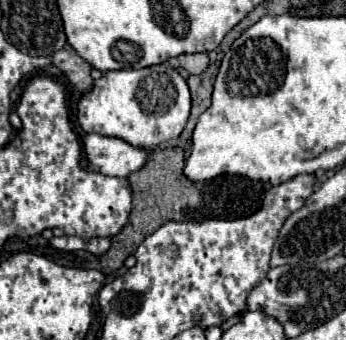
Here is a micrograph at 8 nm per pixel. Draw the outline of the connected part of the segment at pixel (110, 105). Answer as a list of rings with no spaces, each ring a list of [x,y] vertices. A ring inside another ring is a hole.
[[[167,62],[141,70],[105,72],[95,86],[83,94],[77,106],[77,120],[85,132],[117,136],[139,148],[157,148],[177,138],[189,120],[191,94],[187,80]]]

